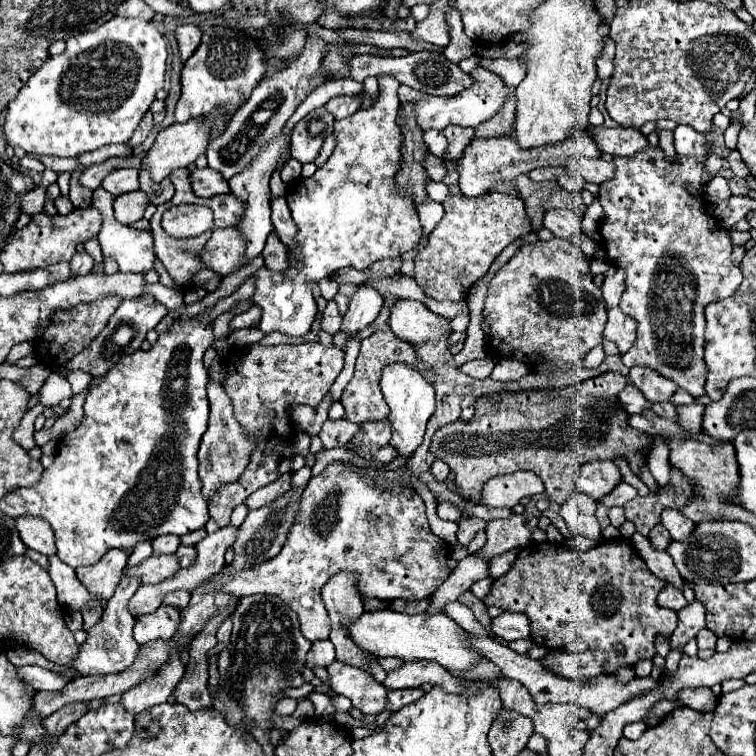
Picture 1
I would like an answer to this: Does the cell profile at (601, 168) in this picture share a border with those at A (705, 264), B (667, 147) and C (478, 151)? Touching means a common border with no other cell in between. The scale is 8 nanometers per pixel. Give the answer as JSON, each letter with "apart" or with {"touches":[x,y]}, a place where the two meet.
{"A":{"touches":[614,174]},"B":"apart","C":{"touches":[581,156]}}

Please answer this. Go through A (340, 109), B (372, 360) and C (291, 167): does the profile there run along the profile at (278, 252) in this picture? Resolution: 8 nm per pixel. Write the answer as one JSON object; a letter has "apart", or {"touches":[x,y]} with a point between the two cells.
{"A":"apart","B":"apart","C":"apart"}

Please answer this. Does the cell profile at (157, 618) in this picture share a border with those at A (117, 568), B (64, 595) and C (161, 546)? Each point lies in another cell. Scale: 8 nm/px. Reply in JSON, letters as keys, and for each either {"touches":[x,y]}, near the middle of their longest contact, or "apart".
{"A":"apart","B":"apart","C":"apart"}

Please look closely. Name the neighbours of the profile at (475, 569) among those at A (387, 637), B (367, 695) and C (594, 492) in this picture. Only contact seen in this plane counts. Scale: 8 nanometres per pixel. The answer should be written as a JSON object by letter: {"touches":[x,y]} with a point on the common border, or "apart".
{"A":{"touches":[434,612]},"B":"apart","C":"apart"}

